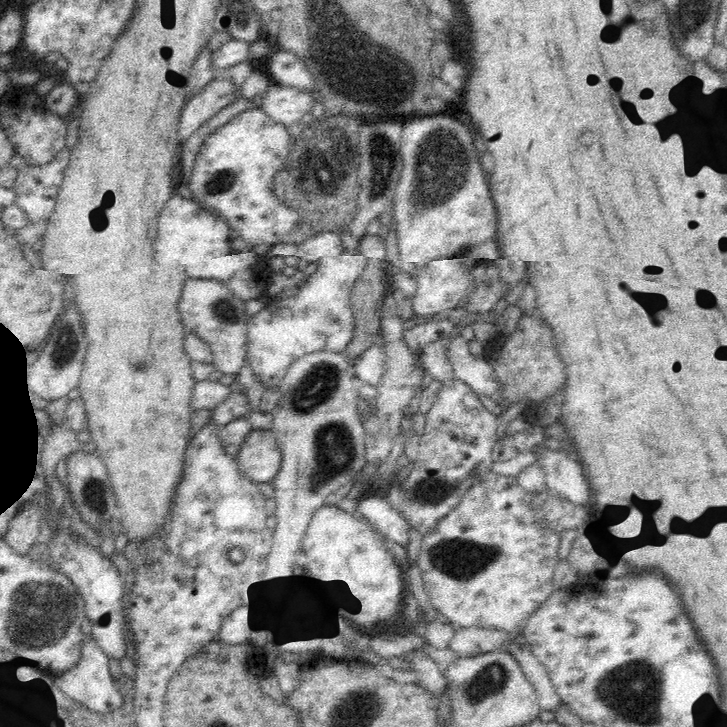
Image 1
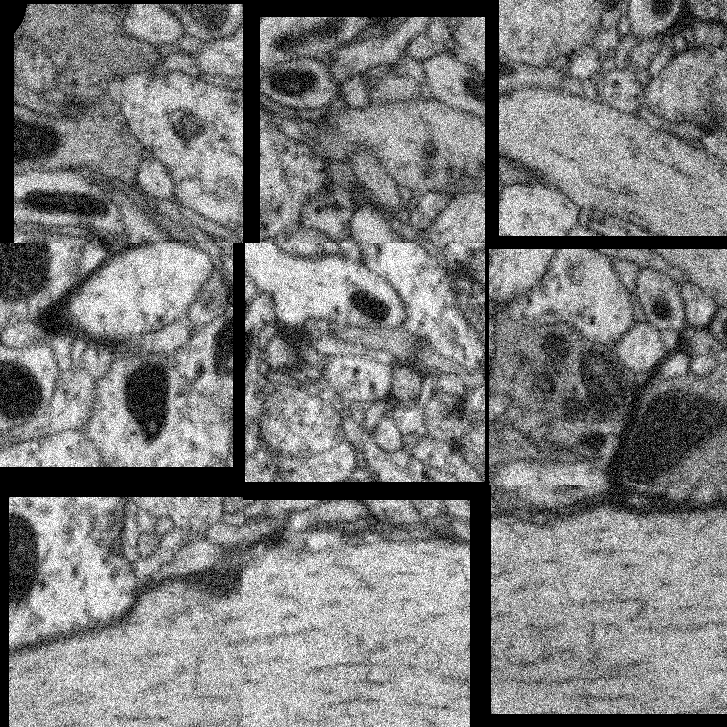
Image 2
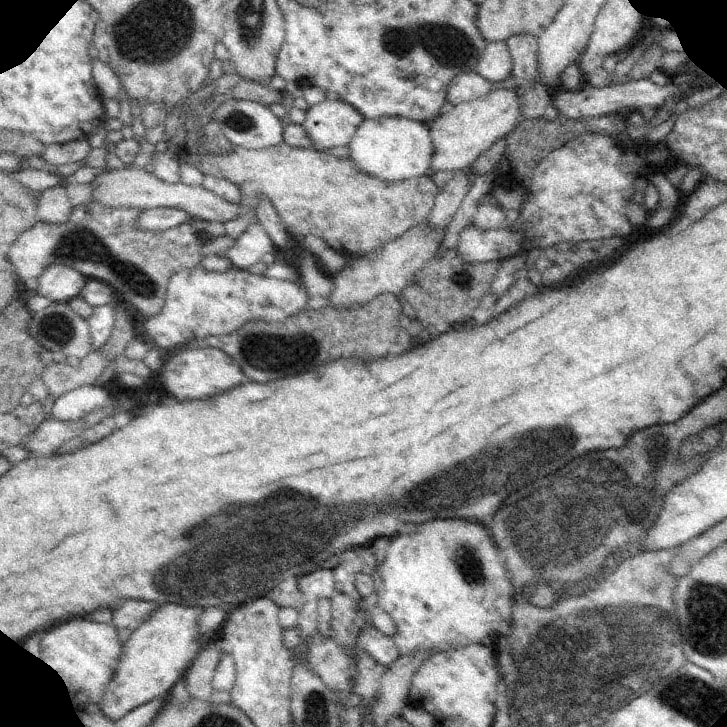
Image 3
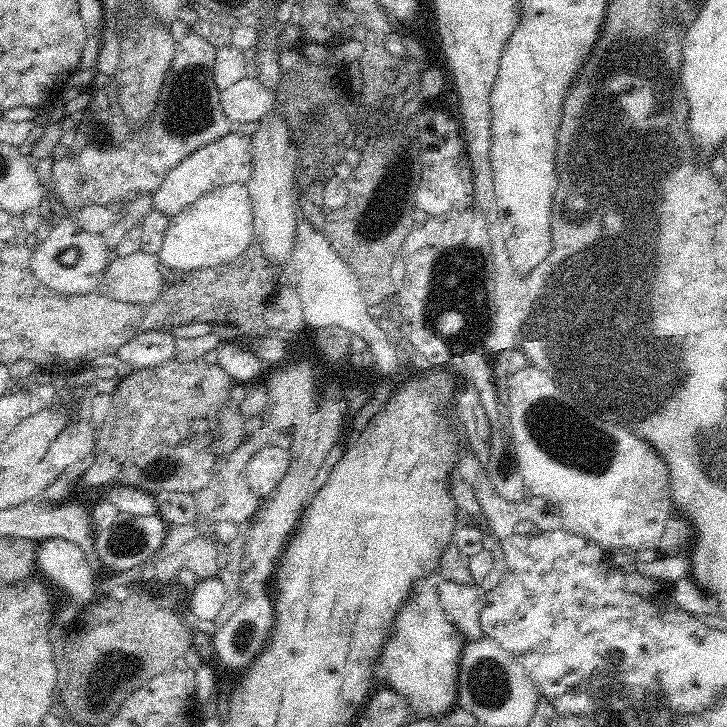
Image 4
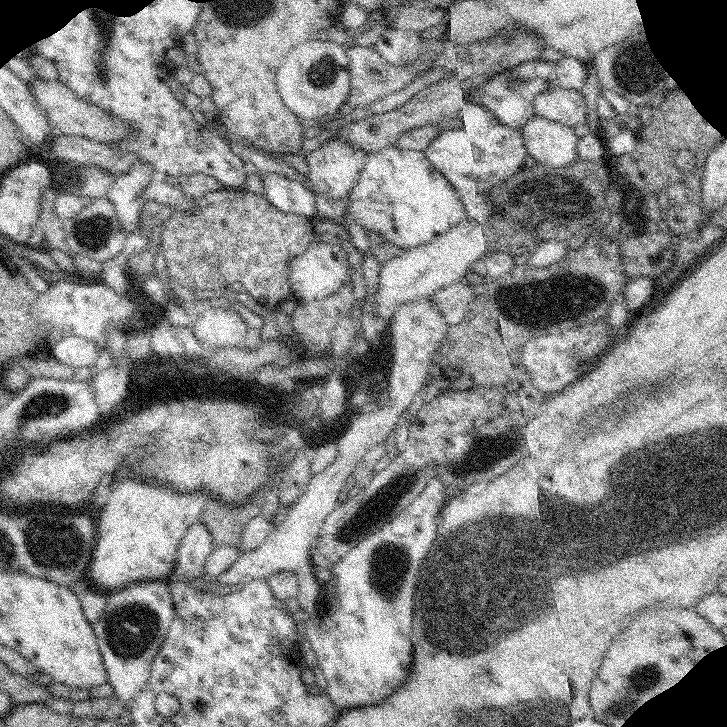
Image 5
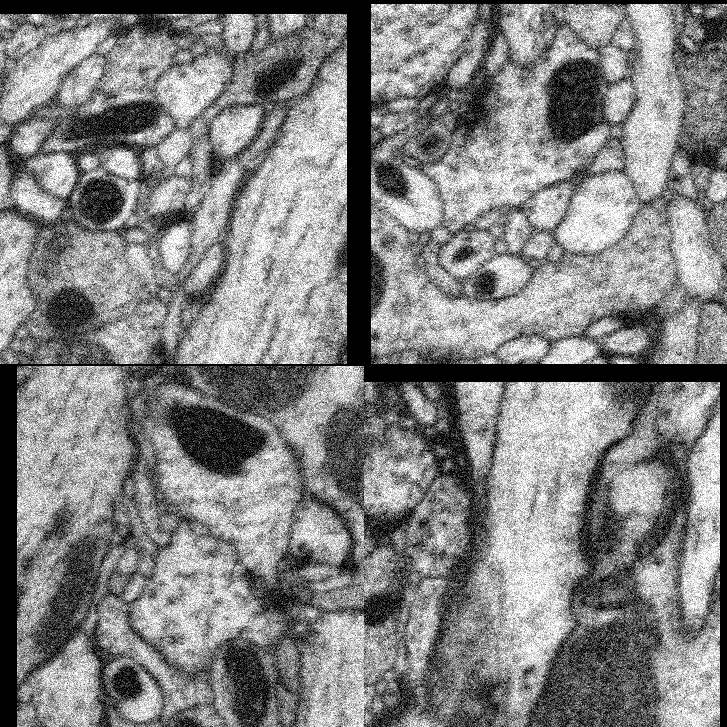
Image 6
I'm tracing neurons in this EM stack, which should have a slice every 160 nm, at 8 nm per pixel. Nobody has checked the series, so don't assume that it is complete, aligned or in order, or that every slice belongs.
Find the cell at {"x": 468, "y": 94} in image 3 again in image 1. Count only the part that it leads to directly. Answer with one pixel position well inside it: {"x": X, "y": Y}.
{"x": 286, "y": 106}

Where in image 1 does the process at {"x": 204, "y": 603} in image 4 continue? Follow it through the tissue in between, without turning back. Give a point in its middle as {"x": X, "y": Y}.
{"x": 239, "y": 627}

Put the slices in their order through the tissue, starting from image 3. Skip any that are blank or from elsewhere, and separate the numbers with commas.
3, 6, 4, 5, 2, 1

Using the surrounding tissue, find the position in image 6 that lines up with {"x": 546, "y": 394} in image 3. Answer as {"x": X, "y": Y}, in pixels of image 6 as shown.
{"x": 506, "y": 637}

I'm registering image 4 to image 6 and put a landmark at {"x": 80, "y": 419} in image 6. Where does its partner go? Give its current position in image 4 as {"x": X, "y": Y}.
{"x": 442, "y": 414}

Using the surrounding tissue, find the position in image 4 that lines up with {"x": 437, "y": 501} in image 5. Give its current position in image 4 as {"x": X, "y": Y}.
{"x": 522, "y": 357}

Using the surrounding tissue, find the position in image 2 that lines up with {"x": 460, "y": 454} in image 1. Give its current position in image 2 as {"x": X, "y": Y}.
{"x": 262, "y": 424}

